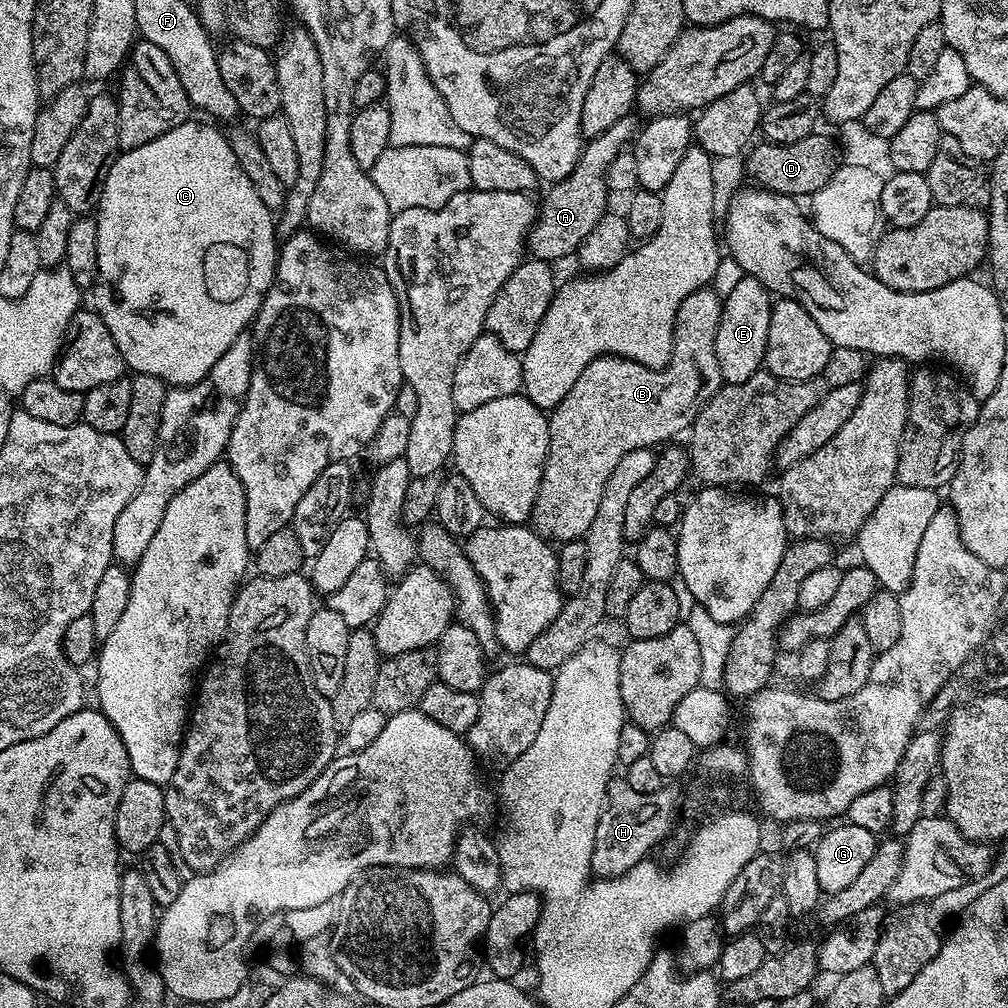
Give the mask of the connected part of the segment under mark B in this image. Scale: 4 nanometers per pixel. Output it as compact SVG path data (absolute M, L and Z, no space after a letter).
M711 287L700 288L692 292L678 310L672 360L666 367L647 368L621 356L599 356L586 366L586 370L582 370L582 374L578 374L578 382L574 382L570 394L566 394L566 398L562 398L548 416L550 446L542 482L538 486L538 498L534 498L530 521L533 531L560 544L581 539L594 520L598 502L602 502L602 490L606 490L606 482L610 474L614 474L614 466L618 466L630 450L655 449L656 444L667 445L671 436L691 429L702 406L722 386L718 354L714 354L714 338L721 314L722 297Z

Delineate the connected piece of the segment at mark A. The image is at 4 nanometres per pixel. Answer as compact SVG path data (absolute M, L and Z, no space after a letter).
M629 114L618 118L610 130L591 137L581 147L580 157L576 163L576 169L566 178L555 181L552 188L541 199L538 204L536 220L528 232L526 248L535 259L557 262L564 260L567 256L575 257L580 250L580 244L598 226L598 222L609 211L608 183L606 173L610 170L610 162L618 153L625 151L626 146L633 143L638 131L635 115Z

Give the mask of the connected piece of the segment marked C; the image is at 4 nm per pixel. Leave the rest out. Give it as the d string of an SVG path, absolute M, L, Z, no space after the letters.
M204 123L208 124L179 124L174 126L174 130L166 130L166 134L146 142L146 146L121 151L114 166L110 166L110 174L106 174L106 186L94 212L98 226L98 274L94 285L94 310L102 318L102 322L106 322L110 338L118 342L118 350L125 365L133 373L154 374L154 378L164 381L169 386L196 384L206 378L214 362L218 362L218 358L222 358L222 354L230 350L237 338L245 335L244 327L247 324L249 327L255 321L256 311L262 306L264 296L276 278L278 224L274 219L273 209L258 199L258 194L254 191L254 182L250 182L250 178L246 178L246 170L238 166L238 158L234 158L234 150L227 135L223 131L219 132L215 123Z

